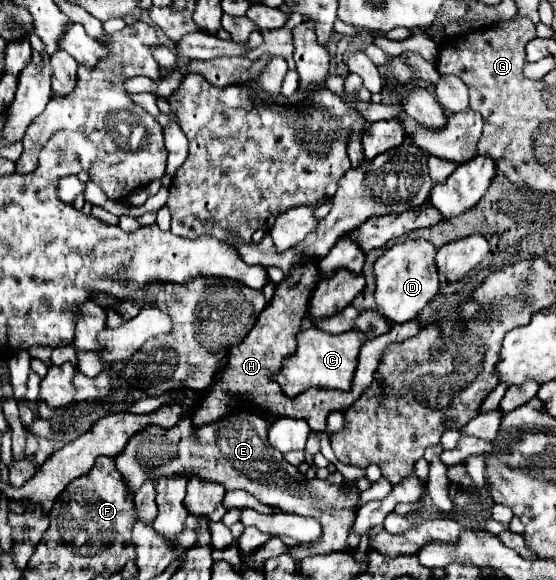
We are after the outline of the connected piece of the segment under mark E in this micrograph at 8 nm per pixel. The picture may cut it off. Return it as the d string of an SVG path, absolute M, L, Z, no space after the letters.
M237 411L231 413L229 417L223 417L217 423L209 423L203 425L201 429L193 429L191 419L187 415L183 415L179 419L177 425L173 425L171 429L163 429L161 425L149 425L141 431L137 431L125 445L125 449L115 457L115 465L117 471L121 473L125 487L131 493L137 493L139 487L145 481L153 481L157 483L163 477L177 477L177 475L187 475L187 477L199 477L205 483L215 483L215 485L223 485L225 489L243 489L249 491L253 497L257 497L261 503L267 503L271 507L279 507L285 513L297 513L303 517L313 517L321 523L323 534L319 539L319 543L313 545L315 553L331 553L331 551L347 551L347 543L345 543L345 535L349 533L349 525L353 523L353 507L357 505L357 497L360 491L356 487L352 487L348 491L340 488L343 482L343 475L336 471L327 479L305 479L305 475L301 475L297 471L297 479L295 479L295 469L291 463L287 463L283 459L281 453L277 453L277 449L273 449L267 441L267 429L269 423L257 415L257 413L245 413L245 411Z

